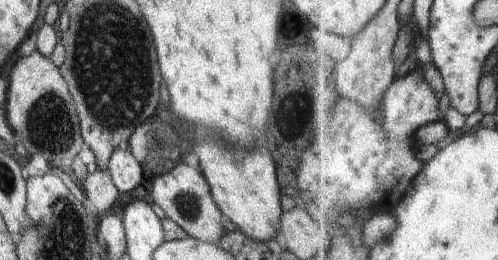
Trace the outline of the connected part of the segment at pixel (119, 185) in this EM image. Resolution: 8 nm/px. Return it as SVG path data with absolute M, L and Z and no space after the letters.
M118 146L110 151L107 171L119 192L134 190L144 176L140 164L126 146Z

